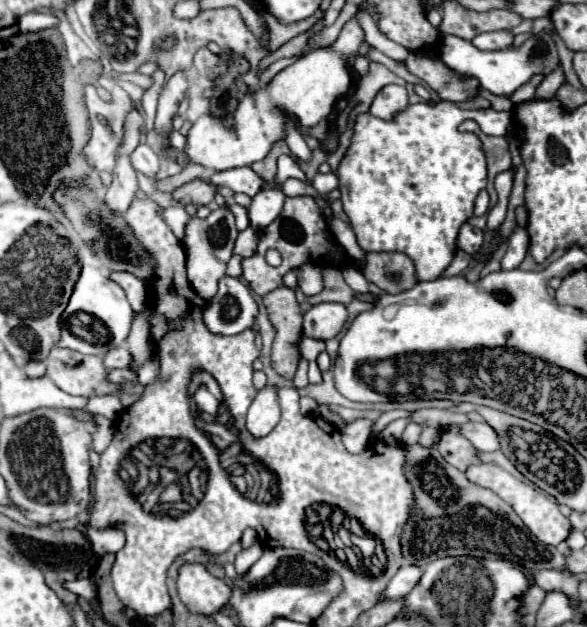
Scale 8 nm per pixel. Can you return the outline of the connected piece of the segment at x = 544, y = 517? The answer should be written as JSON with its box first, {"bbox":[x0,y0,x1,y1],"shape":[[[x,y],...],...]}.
{"bbox":[466,462,570,546],"shape":[[[480,462],[476,466],[468,466],[466,470],[466,478],[478,486],[484,486],[488,490],[492,490],[494,494],[498,494],[504,502],[508,502],[516,514],[522,518],[522,522],[528,526],[528,530],[542,542],[542,544],[550,544],[550,546],[558,546],[560,542],[564,542],[570,534],[570,520],[558,510],[558,504],[554,500],[550,500],[544,492],[540,492],[538,488],[532,488],[528,484],[524,484],[522,480],[514,478],[510,472],[506,472],[504,468],[500,468],[498,464],[486,464]]]}

